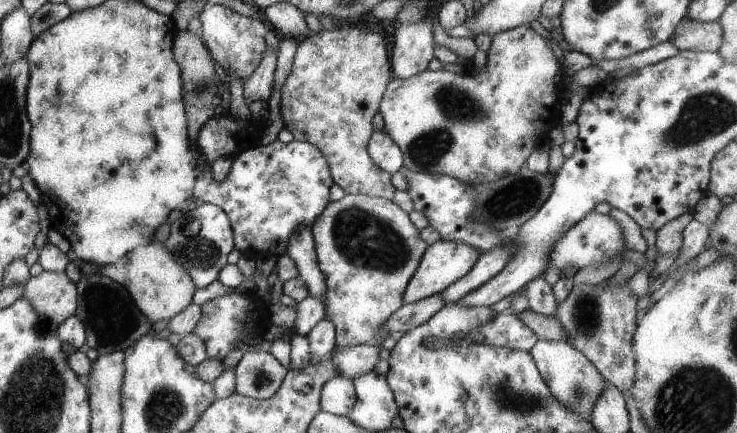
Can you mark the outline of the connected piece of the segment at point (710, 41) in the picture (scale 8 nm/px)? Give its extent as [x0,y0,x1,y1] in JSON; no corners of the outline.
[670,19,720,52]

